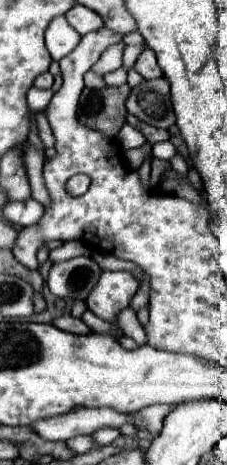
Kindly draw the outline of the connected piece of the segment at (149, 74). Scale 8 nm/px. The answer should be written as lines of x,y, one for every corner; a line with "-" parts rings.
144,49
134,65
134,69
144,77
144,79
154,79
154,77
160,77
162,75
162,69
156,61
156,53
152,49

